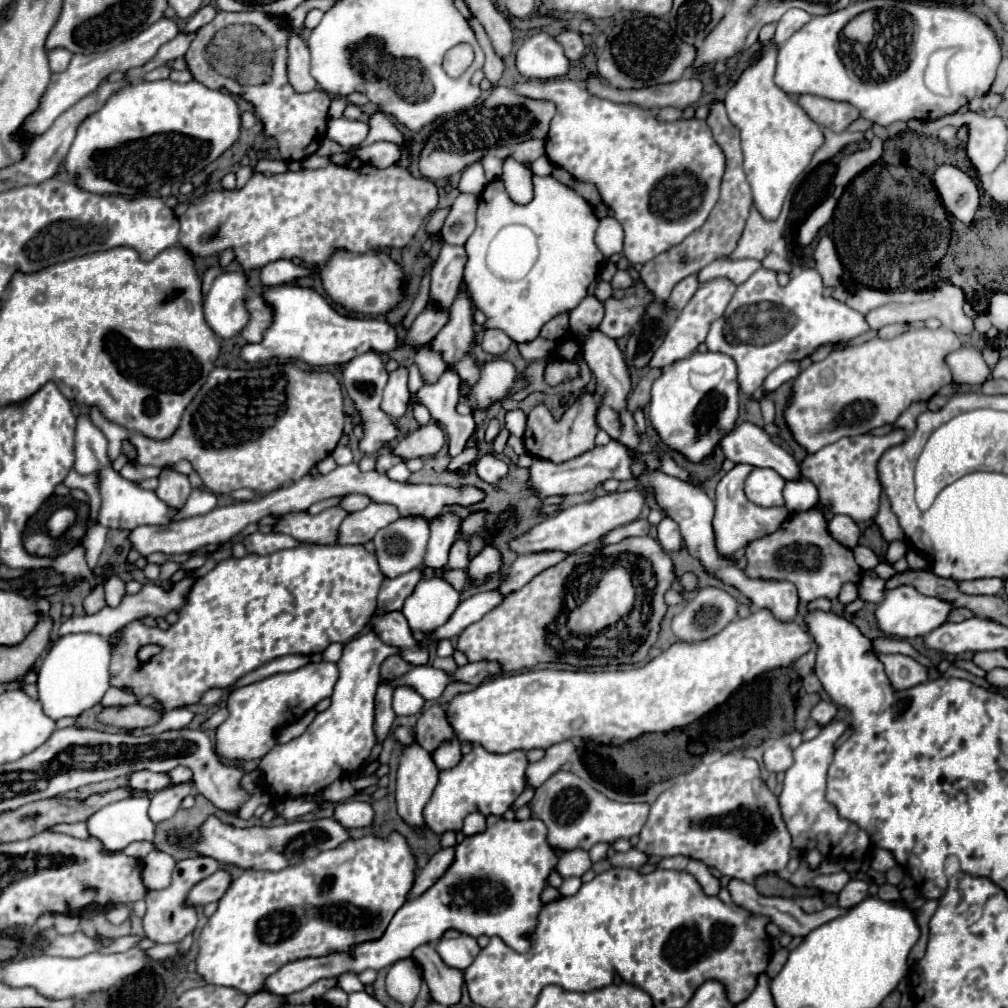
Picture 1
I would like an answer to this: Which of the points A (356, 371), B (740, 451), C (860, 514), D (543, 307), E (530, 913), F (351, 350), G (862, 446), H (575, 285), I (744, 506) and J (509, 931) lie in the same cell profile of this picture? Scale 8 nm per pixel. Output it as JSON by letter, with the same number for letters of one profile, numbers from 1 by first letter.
{"A":1,"B":2,"C":3,"D":4,"E":5,"F":6,"G":3,"H":4,"I":7,"J":5}

